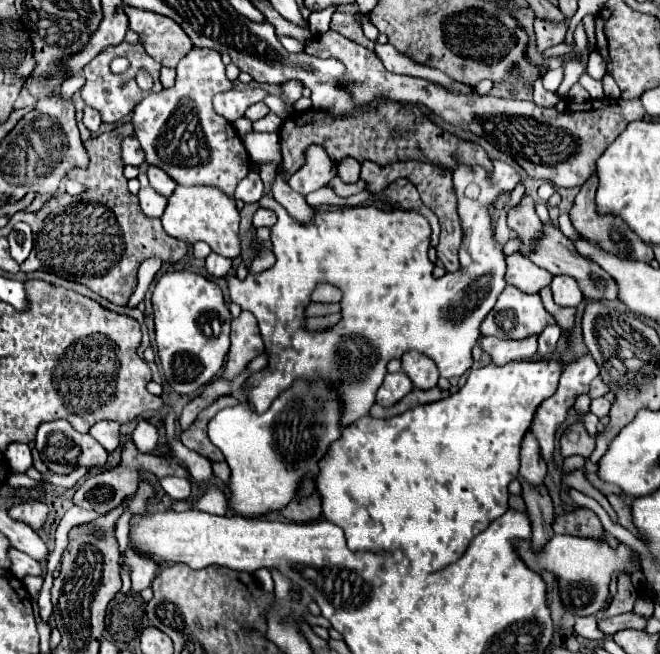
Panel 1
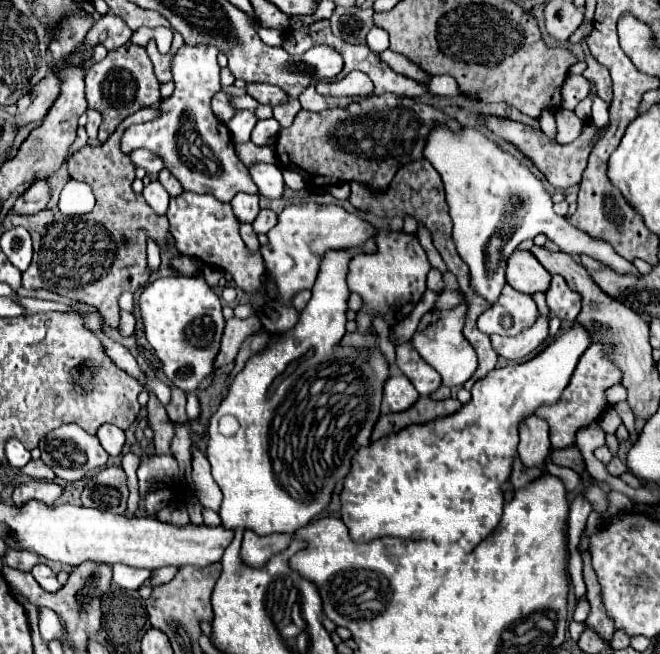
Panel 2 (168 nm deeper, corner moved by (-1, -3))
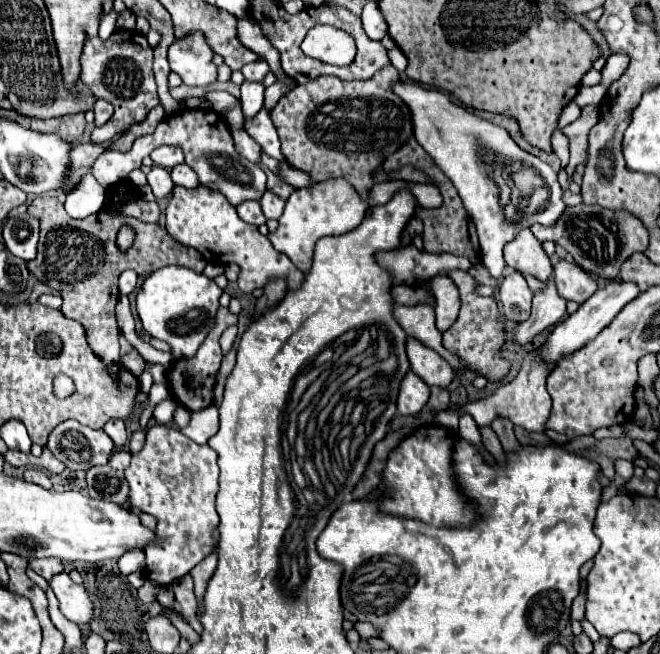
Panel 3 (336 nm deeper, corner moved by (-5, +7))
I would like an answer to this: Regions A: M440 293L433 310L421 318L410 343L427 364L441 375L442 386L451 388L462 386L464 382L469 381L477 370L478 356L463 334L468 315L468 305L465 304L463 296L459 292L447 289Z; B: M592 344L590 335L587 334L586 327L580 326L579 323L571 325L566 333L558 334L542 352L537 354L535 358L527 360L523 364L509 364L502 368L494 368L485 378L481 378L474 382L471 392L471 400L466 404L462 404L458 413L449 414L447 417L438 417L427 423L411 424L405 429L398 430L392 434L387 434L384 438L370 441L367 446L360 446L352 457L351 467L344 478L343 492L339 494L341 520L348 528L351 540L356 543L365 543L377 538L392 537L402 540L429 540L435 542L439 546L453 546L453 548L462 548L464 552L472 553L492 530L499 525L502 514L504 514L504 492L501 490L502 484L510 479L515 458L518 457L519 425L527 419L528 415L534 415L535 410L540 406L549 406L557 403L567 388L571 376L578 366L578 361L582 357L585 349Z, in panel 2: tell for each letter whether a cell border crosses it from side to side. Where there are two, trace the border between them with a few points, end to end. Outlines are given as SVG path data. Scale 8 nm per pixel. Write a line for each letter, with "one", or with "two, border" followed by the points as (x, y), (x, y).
A: two, border (462, 299), (452, 307), (435, 307)
B: one

